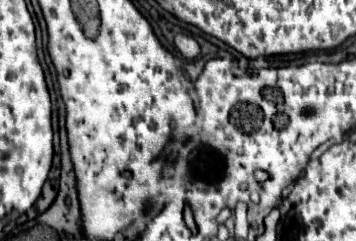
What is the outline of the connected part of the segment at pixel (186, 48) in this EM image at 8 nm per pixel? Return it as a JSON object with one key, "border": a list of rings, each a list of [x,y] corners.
{"border":[[[176,34],[176,38],[174,38],[174,46],[176,46],[178,52],[180,52],[184,58],[188,58],[188,60],[192,60],[192,58],[196,58],[196,56],[200,54],[200,46],[198,46],[198,42],[196,42],[194,38],[186,36],[186,34]]]}

